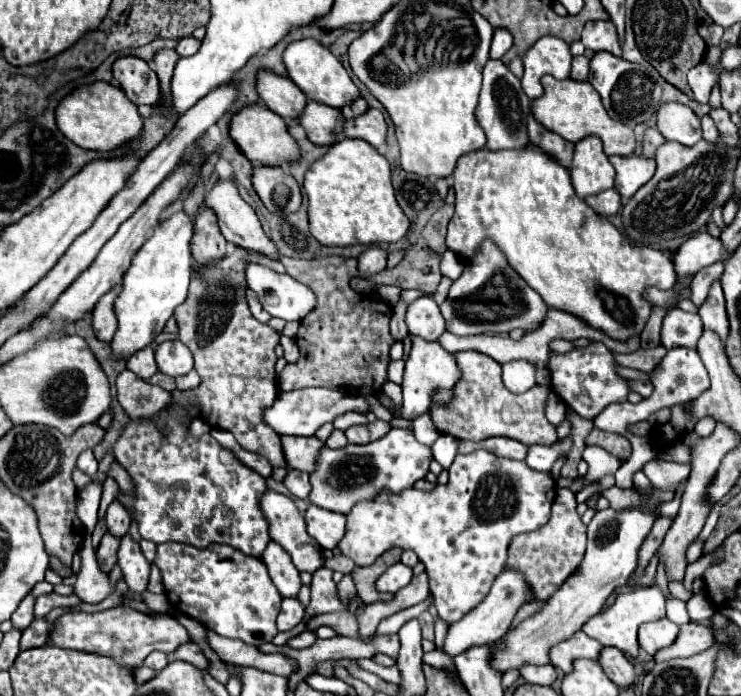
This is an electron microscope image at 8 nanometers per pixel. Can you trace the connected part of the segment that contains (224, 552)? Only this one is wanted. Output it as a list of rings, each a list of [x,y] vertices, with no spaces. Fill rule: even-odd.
[[[169,541],[157,547],[153,563],[161,569],[165,595],[173,609],[193,617],[205,629],[211,629],[221,637],[241,639],[255,647],[273,641],[279,633],[275,619],[281,609],[281,595],[261,559],[245,557],[245,553],[229,545],[197,549],[193,545]]]

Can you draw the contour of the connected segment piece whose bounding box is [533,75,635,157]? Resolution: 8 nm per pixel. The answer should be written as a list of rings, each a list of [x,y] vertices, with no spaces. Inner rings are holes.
[[[545,75],[541,83],[545,87],[545,93],[533,101],[533,115],[537,121],[541,121],[543,127],[565,137],[571,143],[577,143],[589,135],[597,135],[603,141],[605,155],[621,155],[621,157],[633,155],[635,151],[633,129],[621,125],[621,121],[613,121],[611,117],[607,117],[599,93],[589,83],[577,83],[573,79],[559,81],[551,75]]]

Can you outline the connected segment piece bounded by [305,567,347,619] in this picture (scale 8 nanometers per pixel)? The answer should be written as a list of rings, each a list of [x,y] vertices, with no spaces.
[[[317,569],[313,573],[311,581],[311,603],[307,607],[305,619],[309,619],[313,613],[341,613],[347,611],[347,607],[341,603],[337,595],[337,585],[331,579],[333,571],[331,569]]]

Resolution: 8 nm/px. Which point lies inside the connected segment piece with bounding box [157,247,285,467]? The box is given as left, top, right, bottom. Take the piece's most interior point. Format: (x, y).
(234, 354)

